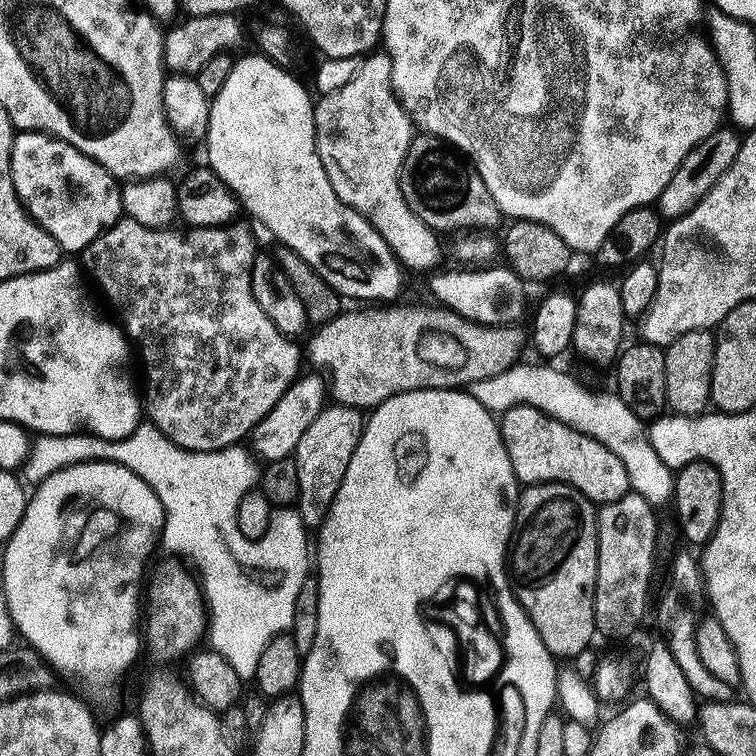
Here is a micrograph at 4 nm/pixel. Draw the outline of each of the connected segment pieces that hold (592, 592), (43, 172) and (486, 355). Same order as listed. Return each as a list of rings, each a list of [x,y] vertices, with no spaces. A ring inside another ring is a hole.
[[[533,484],[525,487],[523,491],[521,491],[520,506],[516,510],[516,530],[514,539],[510,545],[510,583],[512,585],[512,593],[514,593],[516,600],[522,606],[522,610],[530,618],[534,630],[538,630],[542,642],[546,642],[546,650],[550,650],[550,654],[555,656],[557,661],[575,661],[578,654],[581,654],[582,651],[587,648],[593,647],[594,641],[592,641],[592,639],[597,639],[598,633],[596,630],[596,611],[594,610],[594,602],[596,601],[596,583],[598,582],[599,561],[600,521],[598,519],[597,505],[593,504],[591,500],[587,500],[577,488],[572,488],[569,484]]]
[[[20,132],[12,155],[12,177],[16,193],[24,208],[58,242],[61,253],[83,254],[102,233],[108,232],[124,216],[124,197],[121,185],[97,160],[82,154],[65,140],[45,136],[42,132]]]
[[[404,304],[401,308],[392,307],[396,306],[372,306],[369,312],[345,311],[334,322],[317,327],[316,337],[309,342],[308,348],[306,344],[307,359],[316,367],[313,369],[326,373],[331,399],[337,405],[375,410],[390,398],[407,392],[464,390],[516,367],[521,361],[526,336],[519,332],[519,327],[489,328],[487,324],[476,324],[443,306],[427,308],[424,304]],[[460,348],[468,356],[460,356]]]

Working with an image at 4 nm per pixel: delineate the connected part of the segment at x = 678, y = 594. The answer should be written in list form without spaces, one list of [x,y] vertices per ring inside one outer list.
[[[684,552],[668,568],[668,581],[664,584],[664,593],[660,596],[660,609],[656,618],[660,622],[662,642],[674,654],[682,674],[686,674],[686,682],[696,692],[701,701],[709,704],[731,704],[734,700],[734,690],[726,686],[726,682],[718,682],[702,658],[698,658],[698,642],[696,641],[696,626],[706,612],[706,589],[704,587],[704,569],[701,561],[696,560],[690,553]]]

